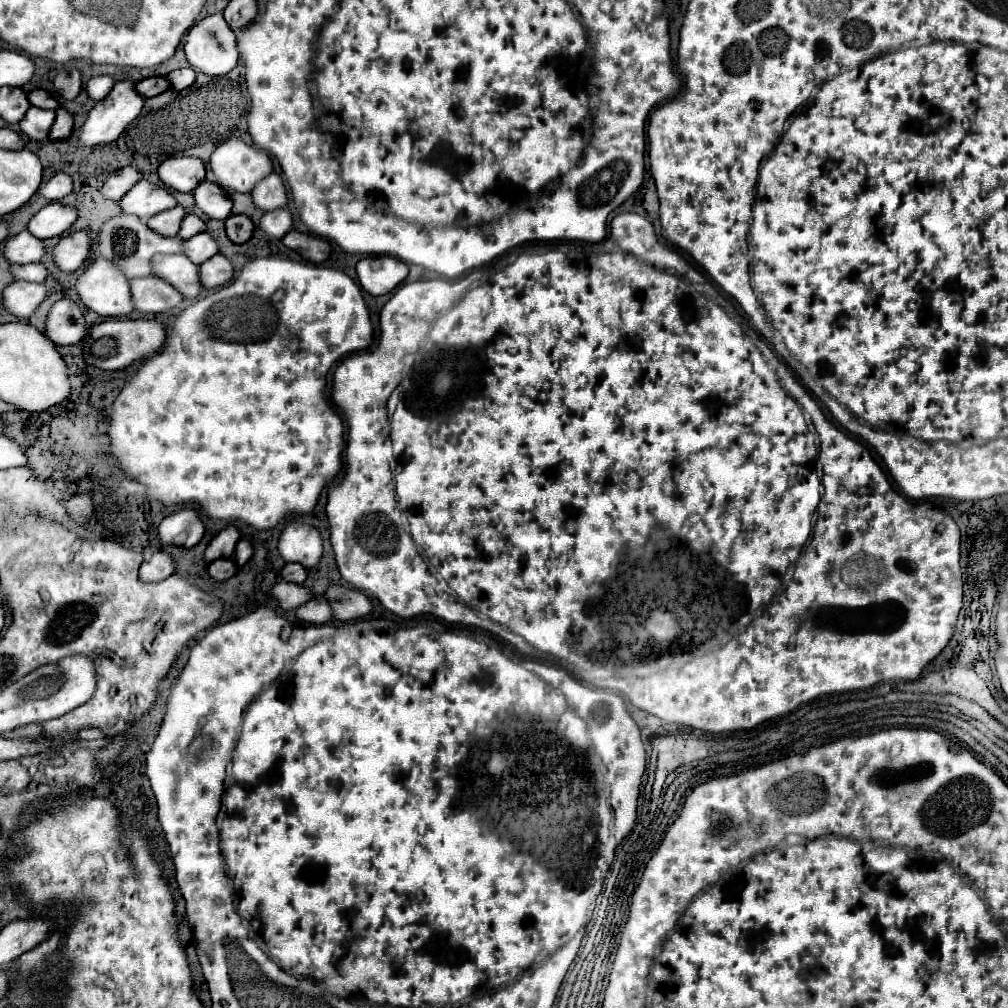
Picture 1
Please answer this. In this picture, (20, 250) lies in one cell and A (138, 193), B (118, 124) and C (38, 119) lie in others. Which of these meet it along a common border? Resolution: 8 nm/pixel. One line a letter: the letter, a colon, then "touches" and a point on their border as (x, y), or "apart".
A: apart
B: apart
C: apart

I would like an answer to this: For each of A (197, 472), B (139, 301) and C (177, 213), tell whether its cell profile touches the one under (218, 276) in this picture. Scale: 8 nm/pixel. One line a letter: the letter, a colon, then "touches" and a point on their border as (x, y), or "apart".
A: touches (221, 285)
B: apart
C: apart

